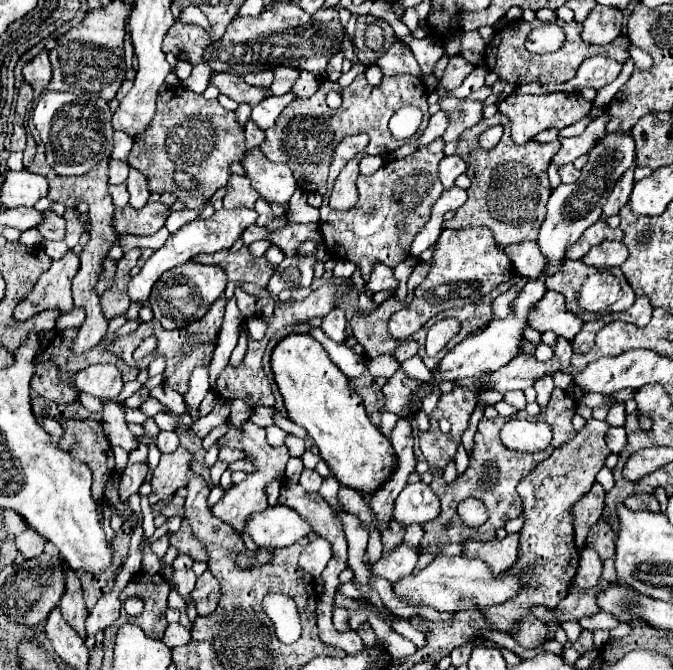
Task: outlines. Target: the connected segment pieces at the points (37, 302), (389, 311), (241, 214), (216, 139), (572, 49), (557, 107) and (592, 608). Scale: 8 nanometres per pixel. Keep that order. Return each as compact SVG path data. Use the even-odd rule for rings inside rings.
M72 250L62 260L54 260L50 270L38 278L32 292L14 308L14 318L22 322L50 308L62 308L64 312L70 312L74 308L70 286L78 266L80 260Z
M388 298L386 302L382 302L378 306L378 310L374 310L366 318L354 314L352 332L354 332L356 340L364 346L364 352L366 352L368 358L374 358L374 356L380 356L380 354L390 354L400 344L400 340L394 340L390 336L388 320L402 306L404 306L404 302Z
M220 208L216 210L210 218L196 218L194 222L188 222L184 224L176 234L172 234L166 244L154 252L142 266L142 270L130 280L130 288L128 288L128 294L130 294L130 300L132 302L146 302L148 296L150 296L150 290L152 286L156 284L156 280L170 268L174 266L180 266L188 260L192 260L194 256L198 254L212 254L212 252L218 252L222 248L230 248L240 236L242 232L252 226L256 222L256 216L258 212L256 210L246 210L246 208L234 208L234 210L226 210L226 208Z
M178 84L158 96L158 112L152 120L152 128L148 128L140 142L134 142L128 164L144 174L150 192L174 192L188 208L196 208L218 188L226 186L232 174L230 164L240 162L244 152L244 128L236 122L234 112L224 110L218 100L206 100L202 94L194 94ZM176 170L184 170L196 178L196 190L184 194L174 182Z
M514 20L514 22L508 22L504 28L500 28L496 34L494 34L494 40L488 44L488 50L486 50L486 62L488 62L488 68L492 72L496 72L502 80L508 80L508 82L516 82L516 84L526 84L526 82L540 82L540 84L548 84L548 82L568 82L574 78L578 66L588 58L588 56L608 56L608 58L614 58L616 62L626 62L630 58L628 54L628 48L630 48L630 40L628 36L618 36L614 42L606 44L606 46L590 46L590 44L584 44L580 32L582 32L582 24L578 22L564 22L561 20L561 27L566 30L566 44L558 50L558 52L552 52L552 54L532 54L524 48L524 42L526 42L526 36L528 32L534 28L532 22L524 22L524 20Z
M554 92L554 94L542 94L542 96L530 96L530 94L510 94L506 96L498 110L508 116L510 120L510 130L512 130L512 140L516 144L526 144L532 140L538 132L548 130L548 128L566 128L578 120L582 120L592 108L592 102L584 100L578 94L566 94L566 92Z
M574 586L570 588L568 596L554 608L554 610L548 610L544 606L534 606L532 608L532 614L542 620L544 624L548 622L566 622L566 620L580 620L584 616L592 616L598 612L598 606L596 606L596 594L600 592L600 588L592 588L590 592L582 594L578 592Z

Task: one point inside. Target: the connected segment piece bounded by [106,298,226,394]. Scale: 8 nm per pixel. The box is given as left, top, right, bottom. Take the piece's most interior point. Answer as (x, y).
(185, 349)

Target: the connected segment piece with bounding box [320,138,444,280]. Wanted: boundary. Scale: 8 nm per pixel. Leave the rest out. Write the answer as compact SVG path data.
M436 138L430 146L424 146L424 148L416 150L408 158L388 162L374 176L368 176L368 180L364 176L358 178L356 180L358 202L354 204L354 208L344 210L344 212L332 210L328 206L328 196L330 196L330 188L328 188L328 192L324 196L324 202L320 206L320 230L322 230L322 238L324 238L324 244L326 244L328 252L332 256L336 256L336 258L342 258L342 260L358 264L360 270L362 270L362 278L364 280L370 278L370 272L372 272L376 262L382 262L382 264L386 264L390 268L396 268L406 256L409 256L414 236L430 220L432 206L440 198L440 194L442 194L442 184L440 184L440 178L438 178L438 162L442 158L444 158L444 140Z

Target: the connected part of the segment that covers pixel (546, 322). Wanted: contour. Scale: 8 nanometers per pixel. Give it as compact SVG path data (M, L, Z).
M548 290L544 294L544 298L538 302L538 306L530 312L530 324L540 334L550 330L550 332L566 338L568 342L572 342L584 322L582 322L582 318L576 318L572 312L566 310L562 294Z

